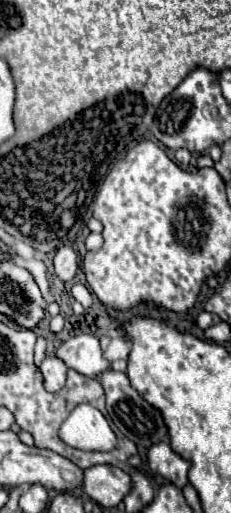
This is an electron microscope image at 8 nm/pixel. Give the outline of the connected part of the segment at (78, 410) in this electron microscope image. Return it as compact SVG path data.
M87 403L77 405L71 411L61 425L59 437L69 447L83 451L111 451L117 445L117 437L103 413Z

